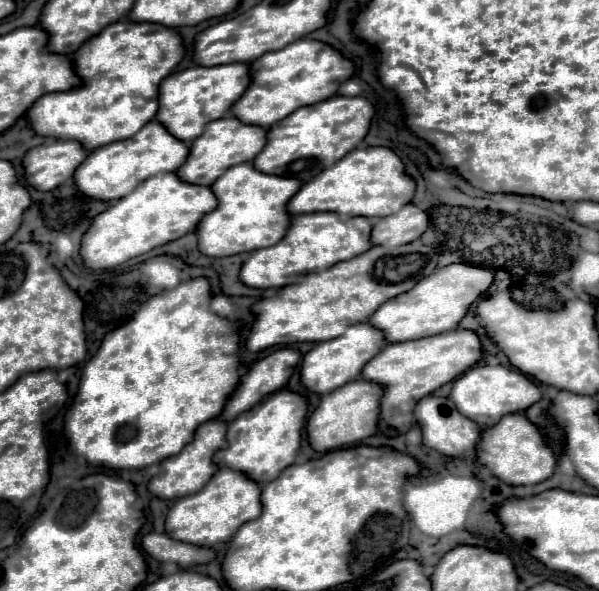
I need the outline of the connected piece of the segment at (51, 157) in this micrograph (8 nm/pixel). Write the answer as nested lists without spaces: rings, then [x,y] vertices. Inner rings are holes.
[[[48,140],[26,152],[22,166],[26,182],[36,190],[52,190],[58,184],[70,180],[74,166],[86,158],[86,150],[78,142],[54,142]]]

